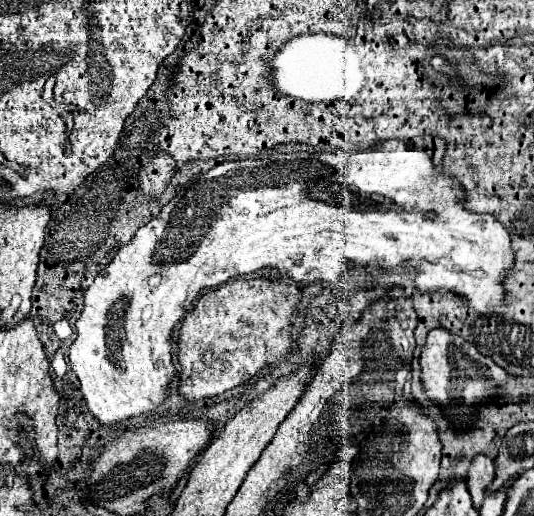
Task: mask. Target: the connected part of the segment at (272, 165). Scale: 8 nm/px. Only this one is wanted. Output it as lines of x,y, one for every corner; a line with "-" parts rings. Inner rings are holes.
385,141
377,143
369,151
361,153
347,153
347,151
335,151
335,153
287,153
287,155
273,155
263,159
239,159
239,161
225,161
215,167
211,167
205,175
201,175
195,183
191,183
185,189
179,189
177,195
159,211
155,219
151,219
147,225
137,229
135,237
119,249
119,253
113,257
111,263
105,265
105,269
95,277
95,281
85,291
85,307
81,317
77,319
77,339
73,341
69,349
69,363
71,369
77,373
81,381
81,393
87,401
87,407
91,415
101,425
117,425
125,419
131,419
135,415
153,413
157,411
163,401
169,397
169,385
175,377
175,365
173,365
173,327
181,323
181,319
187,315
189,305
197,299
197,295
203,289
209,289
211,285
221,285
229,281
229,277
239,275
251,275
263,267
277,267
281,273
289,275
295,281
339,281
345,277
345,265
349,263
349,269
357,271
363,269
363,277
349,275
349,281
357,287
371,289
377,285
377,279
369,275
369,269
381,269
381,271
415,271
413,285
419,293
435,293
435,291
449,291
457,295
465,305
471,309
485,313
489,309
497,309
507,301
507,291
503,287
505,279
513,273
515,267
515,253
511,249
511,235
505,229
505,225
491,213
473,213
465,207
465,195
467,189
461,185
461,181
445,171
439,171
431,157
417,149
407,149
403,141

